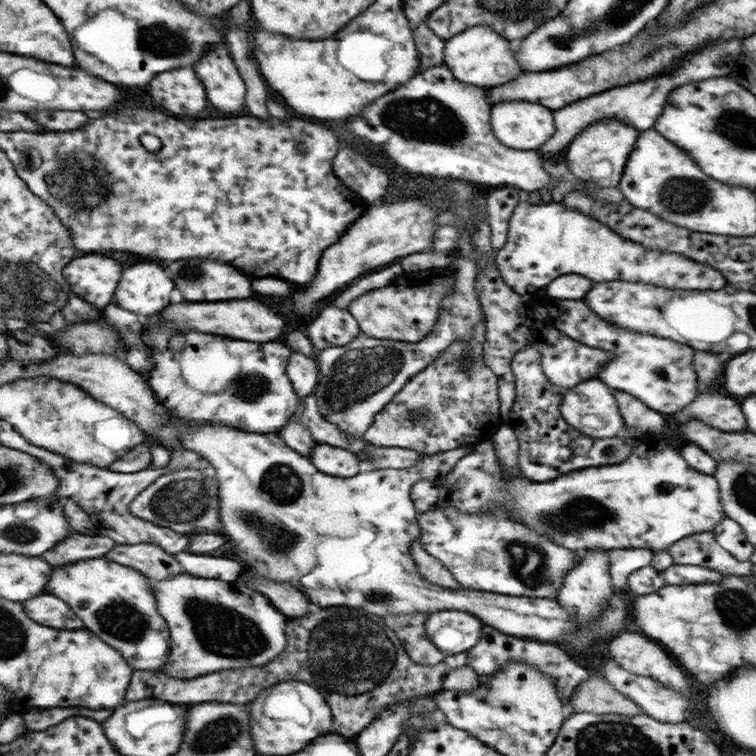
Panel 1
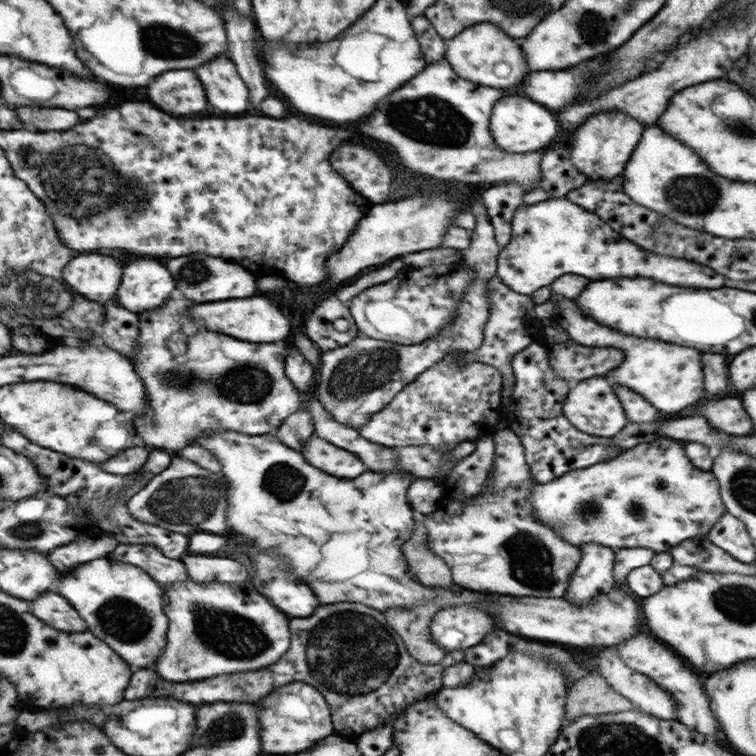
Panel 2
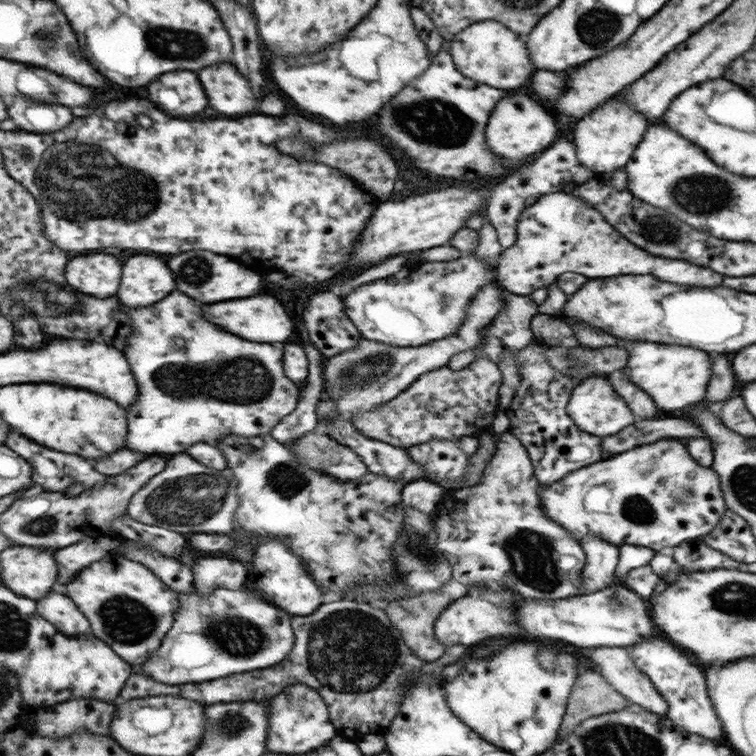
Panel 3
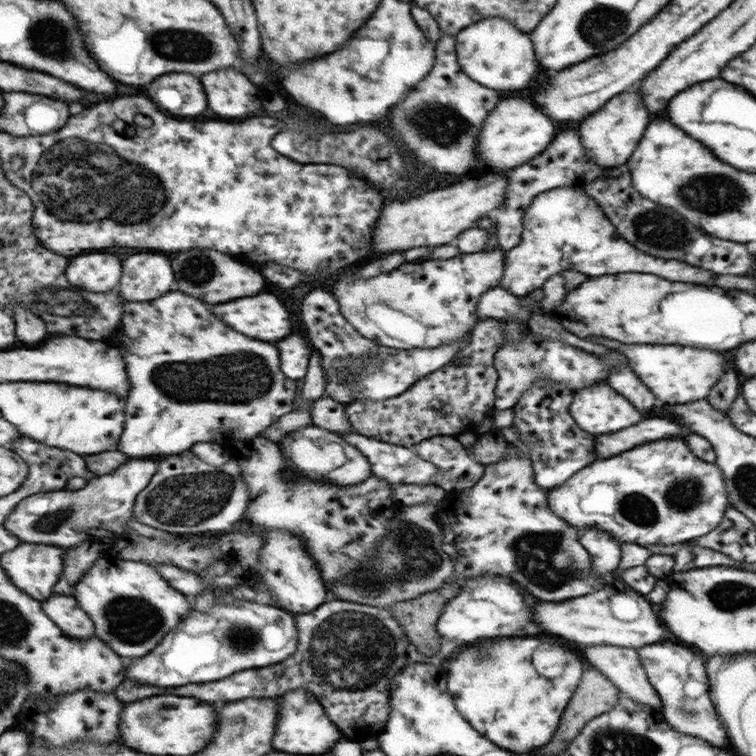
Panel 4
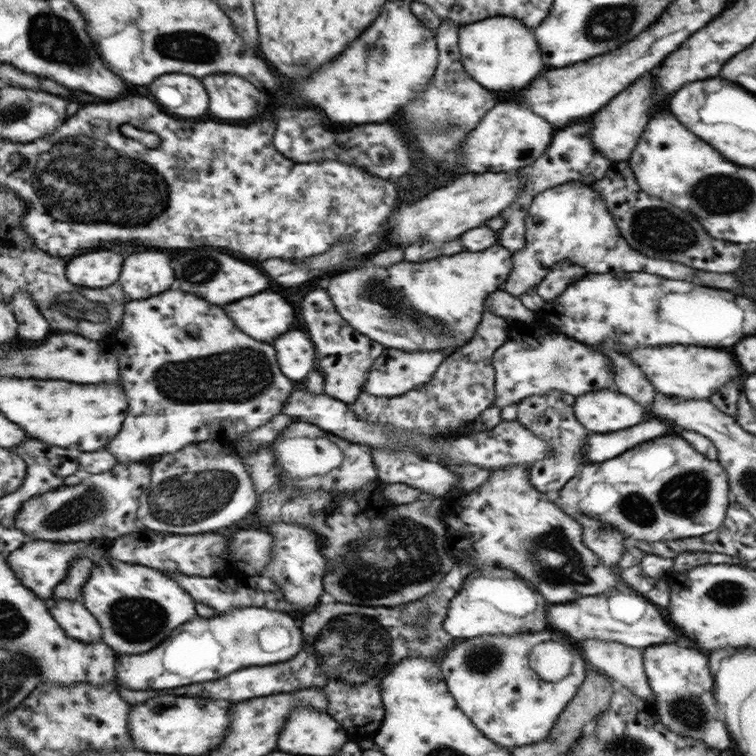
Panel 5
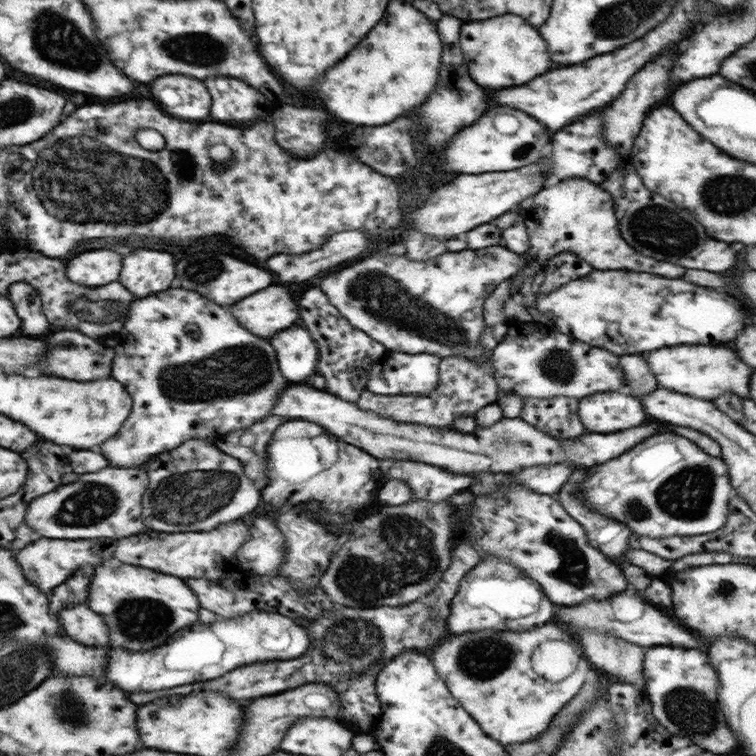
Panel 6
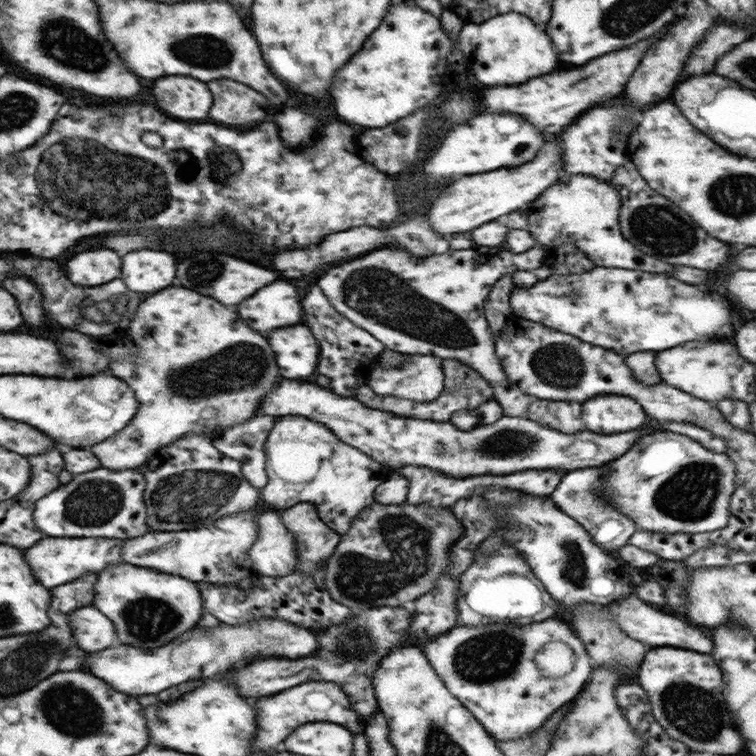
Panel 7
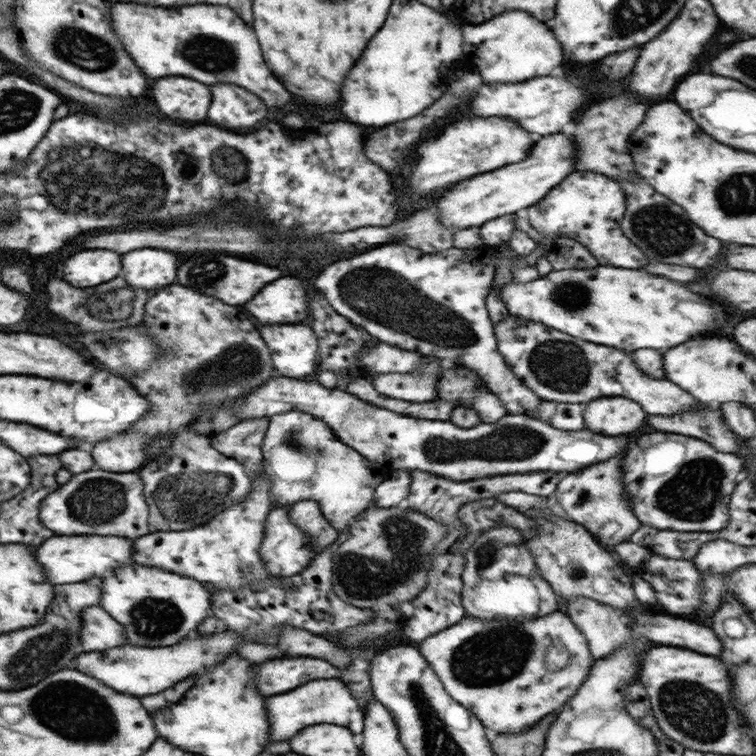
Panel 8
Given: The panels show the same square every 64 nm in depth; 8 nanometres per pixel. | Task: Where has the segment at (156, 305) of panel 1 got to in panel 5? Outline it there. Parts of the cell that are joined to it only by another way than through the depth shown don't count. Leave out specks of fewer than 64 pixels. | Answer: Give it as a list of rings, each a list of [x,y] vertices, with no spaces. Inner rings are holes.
[[[141,252],[125,260],[121,286],[131,300],[145,300],[157,296],[175,282],[175,268],[171,256],[161,252]]]

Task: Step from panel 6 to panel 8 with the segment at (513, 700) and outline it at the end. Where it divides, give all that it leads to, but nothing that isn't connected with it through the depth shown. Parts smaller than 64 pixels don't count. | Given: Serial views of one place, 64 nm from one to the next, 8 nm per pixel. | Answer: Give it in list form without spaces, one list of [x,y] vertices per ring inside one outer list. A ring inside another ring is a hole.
[[[561,612],[538,616],[527,622],[517,620],[486,622],[463,616],[455,624],[421,641],[415,641],[413,646],[428,661],[428,665],[435,671],[451,698],[475,715],[489,734],[519,733],[559,710],[576,694],[576,690],[586,680],[594,661],[580,630],[577,630],[575,623]],[[557,645],[564,646],[569,651],[570,659],[559,670],[549,670],[542,658],[550,646]]]

